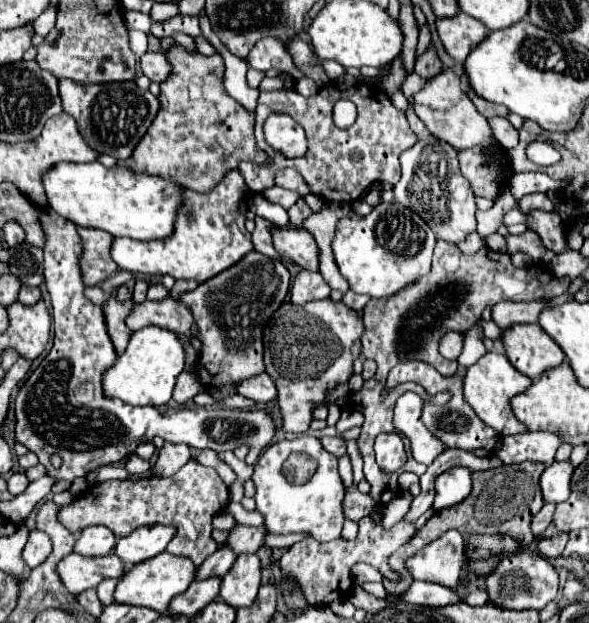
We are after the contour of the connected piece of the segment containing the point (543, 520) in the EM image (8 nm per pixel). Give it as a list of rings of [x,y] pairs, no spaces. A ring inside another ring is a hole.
[[[547,503],[547,505],[543,505],[543,509],[533,517],[533,521],[531,521],[531,531],[533,531],[535,537],[541,535],[541,533],[549,527],[549,523],[551,523],[551,519],[553,519],[553,513],[555,513],[555,505],[553,505],[553,503]]]

